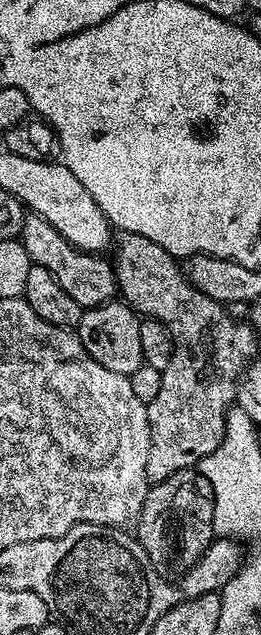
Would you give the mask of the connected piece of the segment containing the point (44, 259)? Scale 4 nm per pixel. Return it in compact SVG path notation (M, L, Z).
M28 214L21 242L32 264L41 269L49 269L53 277L57 277L61 289L65 289L65 293L69 293L69 297L73 297L79 307L100 307L116 298L119 282L112 260L99 253L77 249L69 241L65 241L65 237L61 237L61 233L57 233L57 229L49 225L49 221L45 221L45 217Z

